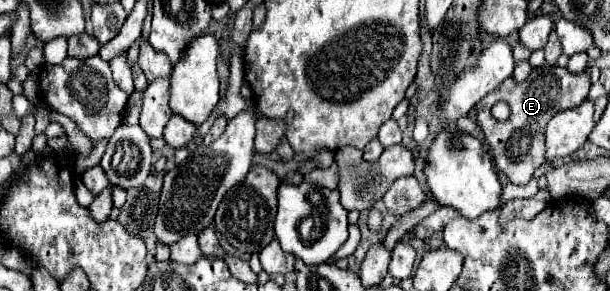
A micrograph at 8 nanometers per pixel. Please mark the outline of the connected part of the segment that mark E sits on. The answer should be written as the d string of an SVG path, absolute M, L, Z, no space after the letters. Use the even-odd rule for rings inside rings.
M541 66L541 68L533 68L531 74L527 76L527 80L523 82L517 82L513 76L509 76L505 80L505 84L501 84L501 88L497 88L497 92L491 92L489 96L485 96L485 100L481 100L481 104L477 104L477 120L483 128L483 134L485 134L485 140L489 142L491 146L491 152L493 152L493 160L495 160L495 166L509 178L509 182L513 184L521 184L523 180L523 174L521 174L521 164L523 164L523 170L531 176L533 170L527 170L531 166L531 156L525 158L525 148L527 148L527 140L537 140L541 142L545 138L545 128L547 128L547 122L557 114L557 112L565 112L567 108L577 108L581 104L581 96L587 96L589 92L589 74L587 72L581 72L581 74L571 74L569 70L565 68L559 68L559 66ZM497 102L509 102L511 106L511 116L503 122L495 120L493 114L491 114L491 108L493 104Z

